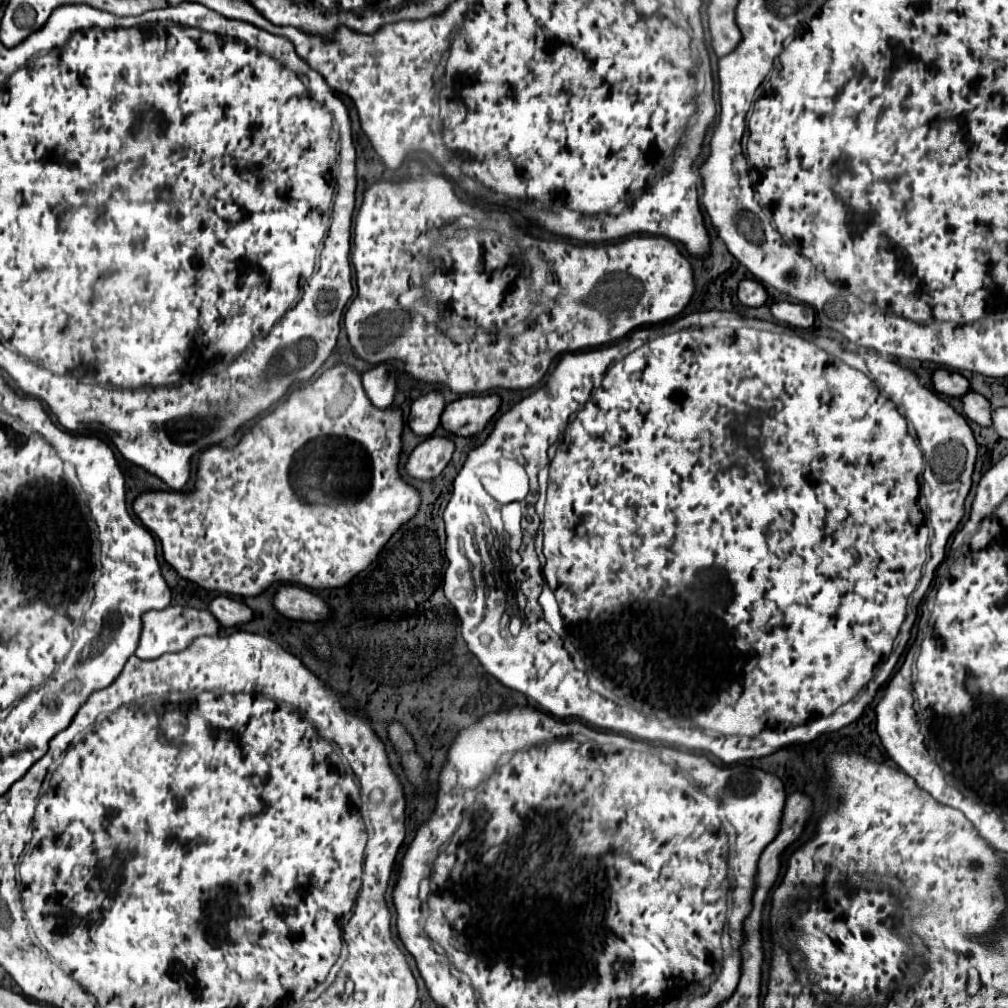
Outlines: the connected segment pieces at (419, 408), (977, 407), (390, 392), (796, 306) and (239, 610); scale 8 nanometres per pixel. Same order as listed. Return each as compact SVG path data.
M430 391L426 395L422 395L420 399L416 399L412 403L410 415L408 415L408 425L416 435L432 435L436 431L436 427L440 425L440 415L446 407L446 401L442 397L442 393L438 391Z
M970 391L968 395L964 395L962 403L964 403L964 413L966 413L968 419L976 421L982 427L990 427L990 423L992 423L992 405L984 395Z
M382 363L366 371L362 375L362 383L364 383L366 395L376 407L380 409L390 407L390 403L394 401L394 393L396 393L396 373L390 371L388 365Z
M778 301L772 305L772 315L778 323L808 329L814 325L814 309L810 305L802 303L790 303L790 301Z
M216 597L212 603L210 603L210 613L224 625L224 627L236 627L236 625L242 625L242 623L248 623L254 619L254 611L240 603L240 601L234 601L230 597Z

